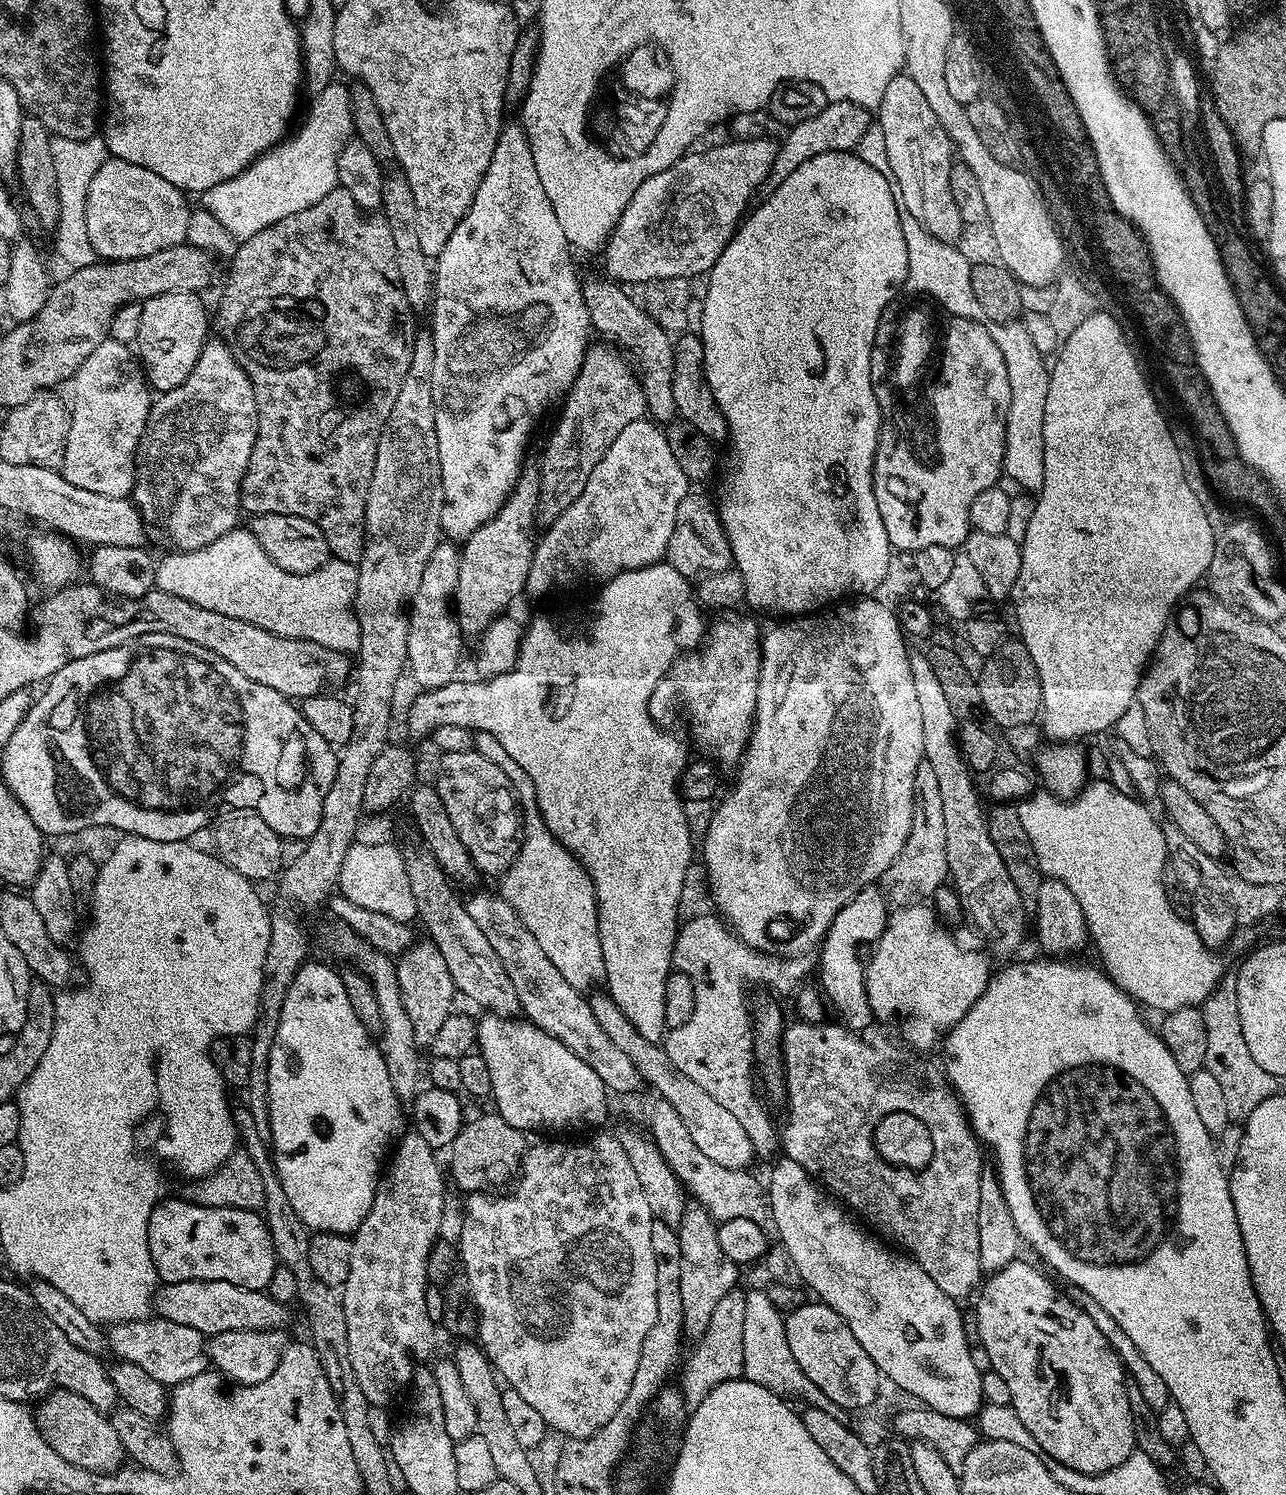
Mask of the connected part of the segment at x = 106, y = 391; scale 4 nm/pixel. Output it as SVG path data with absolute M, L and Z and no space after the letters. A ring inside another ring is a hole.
M109 338L82 362L70 387L72 421L64 447L62 474L74 486L82 486L82 490L127 497L136 481L136 447L154 399L143 367L129 345Z

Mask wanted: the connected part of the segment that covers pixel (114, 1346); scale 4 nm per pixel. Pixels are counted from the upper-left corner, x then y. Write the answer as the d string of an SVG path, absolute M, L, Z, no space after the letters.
M159 1318L127 1320L107 1329L108 1346L113 1357L142 1366L146 1374L158 1378L165 1386L175 1386L202 1374L209 1367L206 1337L194 1326L178 1326Z

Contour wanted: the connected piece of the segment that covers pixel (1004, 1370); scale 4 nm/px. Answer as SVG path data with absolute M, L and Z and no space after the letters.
M1023 1258L1014 1259L1006 1267L991 1273L983 1281L978 1292L979 1296L980 1301L976 1304L976 1332L980 1335L980 1344L984 1347L989 1362L992 1363L989 1364L991 1371L1000 1374L1007 1386L1010 1386L1011 1406L1018 1414L1018 1418L1022 1418L1022 1426L1026 1426L1026 1430L1030 1430L1030 1434L1034 1434L1037 1449L1049 1461L1067 1464L1068 1467L1087 1476L1097 1476L1114 1466L1122 1466L1122 1462L1126 1462L1126 1458L1130 1458L1130 1454L1137 1451L1136 1439L1134 1438L1136 1427L1134 1426L1134 1418L1130 1414L1130 1398L1126 1394L1126 1386L1130 1380L1125 1373L1124 1363L1120 1360L1120 1355L1114 1350L1114 1346L1110 1346L1110 1342L1102 1334L1102 1330L1098 1330L1098 1326L1094 1326L1094 1318L1090 1318L1090 1314L1086 1314L1083 1307L1079 1303L1075 1304L1070 1297L1060 1296L1059 1290L1034 1265L1027 1264Z

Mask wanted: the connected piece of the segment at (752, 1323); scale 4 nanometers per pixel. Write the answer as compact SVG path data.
M749 1291L746 1295L746 1318L742 1325L742 1358L744 1359L743 1379L749 1380L751 1384L758 1388L764 1388L769 1394L784 1398L783 1396L793 1396L796 1400L805 1400L803 1403L810 1408L824 1410L831 1416L840 1416L840 1409L806 1374L802 1371L802 1366L794 1362L794 1354L790 1354L790 1342L786 1342L786 1326L784 1316L770 1302L767 1291Z

